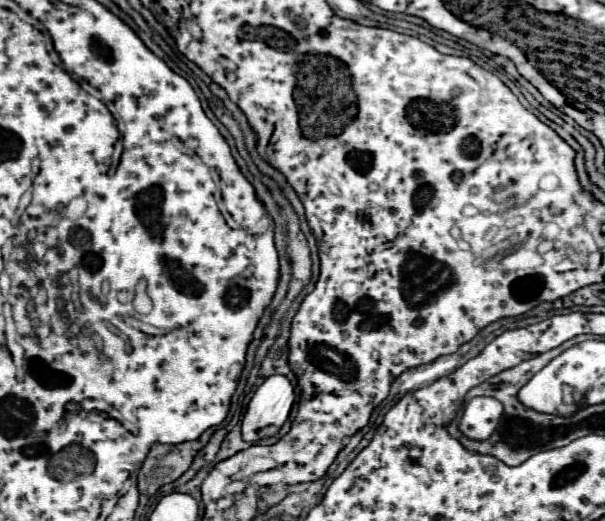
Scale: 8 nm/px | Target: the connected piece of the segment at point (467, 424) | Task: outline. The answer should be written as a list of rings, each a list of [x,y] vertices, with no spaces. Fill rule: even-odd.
[[[479,396],[467,402],[459,428],[467,438],[487,440],[493,434],[495,426],[499,424],[501,416],[503,416],[503,406],[499,400]]]

